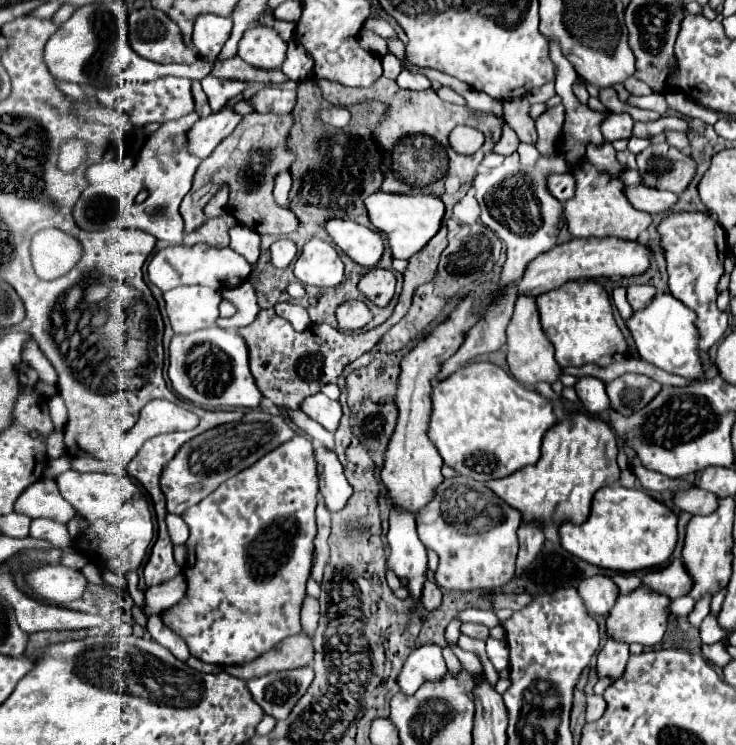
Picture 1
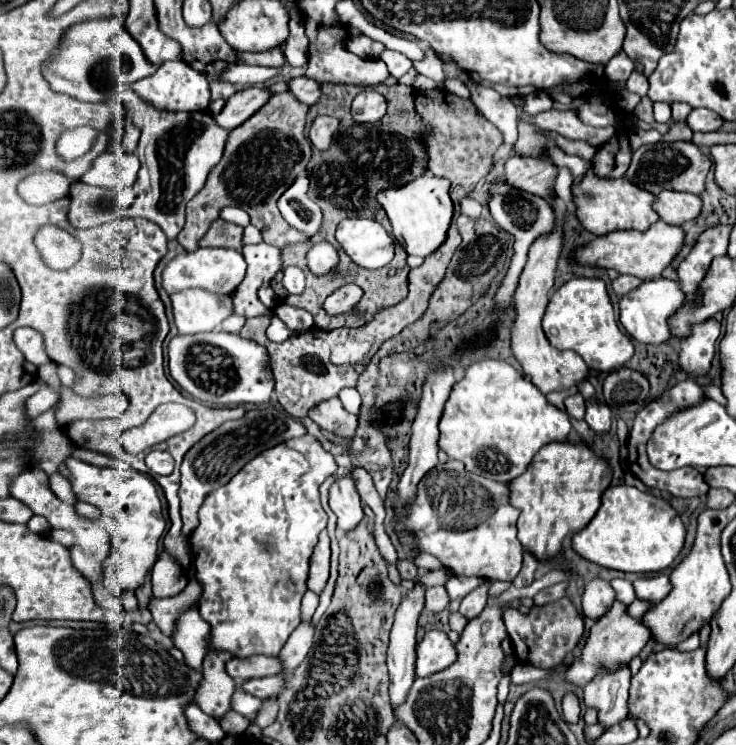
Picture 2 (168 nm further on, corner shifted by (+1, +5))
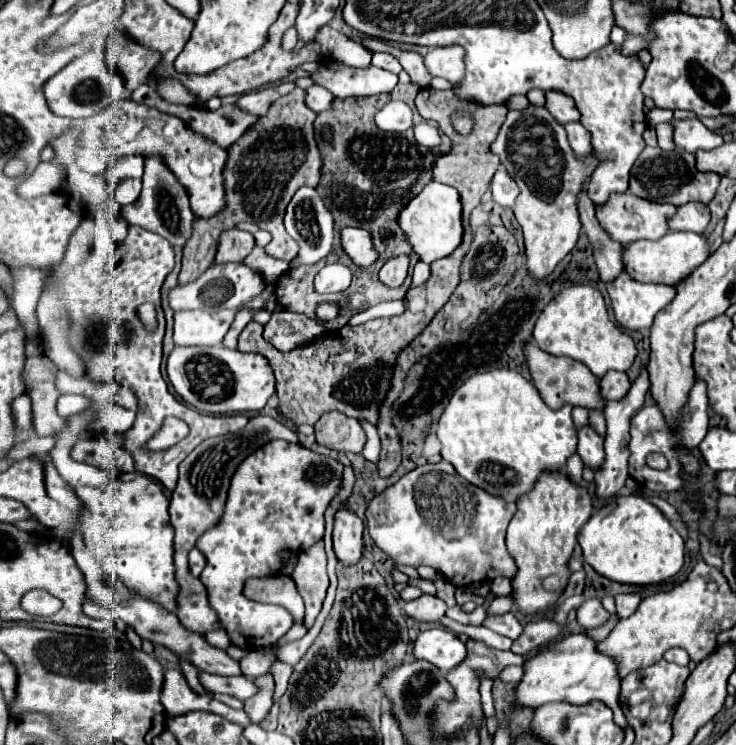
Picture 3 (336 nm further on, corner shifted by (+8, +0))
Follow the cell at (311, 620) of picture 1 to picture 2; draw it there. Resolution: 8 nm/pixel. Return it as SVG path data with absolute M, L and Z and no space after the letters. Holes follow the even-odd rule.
M301 621L301 625L293 631L293 635L289 637L289 641L285 643L285 647L281 649L279 657L281 663L285 665L285 675L291 677L293 669L305 659L305 655L309 653L311 647L311 639L313 639L313 621Z

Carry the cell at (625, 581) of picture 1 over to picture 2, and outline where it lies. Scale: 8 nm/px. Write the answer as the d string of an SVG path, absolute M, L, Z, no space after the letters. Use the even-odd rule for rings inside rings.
M613 579L613 581L611 581L611 587L615 589L617 599L621 599L625 605L633 603L633 599L635 599L635 589L633 589L631 581L627 581L627 579Z

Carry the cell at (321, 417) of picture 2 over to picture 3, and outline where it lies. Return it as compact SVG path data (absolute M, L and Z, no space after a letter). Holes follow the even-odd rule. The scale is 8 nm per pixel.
M338 412L324 414L318 420L318 426L314 426L316 442L336 450L336 452L362 452L366 444L366 434L356 418L348 418Z

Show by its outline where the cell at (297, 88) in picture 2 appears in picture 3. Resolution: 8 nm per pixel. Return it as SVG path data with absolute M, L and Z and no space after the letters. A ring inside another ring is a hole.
M314 84L306 90L306 106L310 106L314 112L324 112L332 106L334 94L330 94L326 88Z

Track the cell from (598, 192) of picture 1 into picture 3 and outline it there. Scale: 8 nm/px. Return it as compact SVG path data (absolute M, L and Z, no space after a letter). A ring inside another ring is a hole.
M612 194L610 202L606 206L596 206L598 222L602 222L602 228L622 244L630 244L636 240L658 240L664 234L670 232L668 220L676 214L676 206L670 204L658 204L642 198L634 198L632 194Z

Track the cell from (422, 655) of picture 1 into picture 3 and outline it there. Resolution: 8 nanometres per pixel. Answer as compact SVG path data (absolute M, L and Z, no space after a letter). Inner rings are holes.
M430 628L414 644L414 656L424 658L440 670L452 670L466 658L466 644L450 630Z

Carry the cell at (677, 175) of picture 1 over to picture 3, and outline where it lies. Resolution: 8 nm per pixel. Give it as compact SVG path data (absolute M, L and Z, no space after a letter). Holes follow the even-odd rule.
M646 148L638 162L634 164L634 170L630 172L630 186L628 192L652 200L652 202L670 202L674 206L682 206L686 202L702 202L708 204L720 186L720 176L714 172L700 172L694 166L694 156L684 150L662 150L662 148Z

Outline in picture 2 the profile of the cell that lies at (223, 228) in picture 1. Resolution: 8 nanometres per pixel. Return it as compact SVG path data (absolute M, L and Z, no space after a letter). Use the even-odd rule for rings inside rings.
M217 219L211 223L209 231L205 237L199 241L201 247L231 247L231 249L241 249L241 233L243 227Z

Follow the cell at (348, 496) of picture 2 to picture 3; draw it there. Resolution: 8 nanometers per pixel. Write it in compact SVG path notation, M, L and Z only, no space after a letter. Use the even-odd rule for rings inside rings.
M342 510L336 514L332 540L334 540L334 552L342 568L348 568L360 562L364 552L362 530L364 530L364 524L356 514L348 510Z

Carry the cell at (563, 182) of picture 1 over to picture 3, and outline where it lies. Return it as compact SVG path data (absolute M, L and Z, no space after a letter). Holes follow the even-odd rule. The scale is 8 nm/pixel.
M498 168L498 172L494 174L494 180L492 180L492 198L496 204L504 206L504 208L510 208L518 196L518 186L514 180L510 180L510 176L506 174L506 170Z

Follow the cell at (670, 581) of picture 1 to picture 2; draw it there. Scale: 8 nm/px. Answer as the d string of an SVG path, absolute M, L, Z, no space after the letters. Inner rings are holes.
M651 575L651 577L641 577L637 581L633 581L635 593L639 599L647 599L647 601L663 601L669 591L673 589L671 581L667 575Z

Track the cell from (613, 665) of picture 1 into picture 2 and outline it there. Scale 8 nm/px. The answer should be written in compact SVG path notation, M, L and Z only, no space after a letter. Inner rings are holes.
M619 665L619 669L613 673L601 669L597 677L585 685L585 705L599 709L599 721L607 727L627 717L629 679L629 665Z

